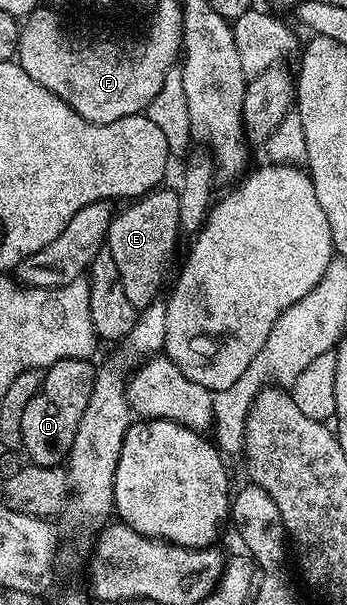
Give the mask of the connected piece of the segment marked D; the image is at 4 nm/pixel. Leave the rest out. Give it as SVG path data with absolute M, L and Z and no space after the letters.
M65 359L45 368L40 389L36 397L28 401L20 421L21 450L26 451L30 458L27 460L33 466L61 467L67 462L80 419L91 400L96 372L92 364L90 359Z

